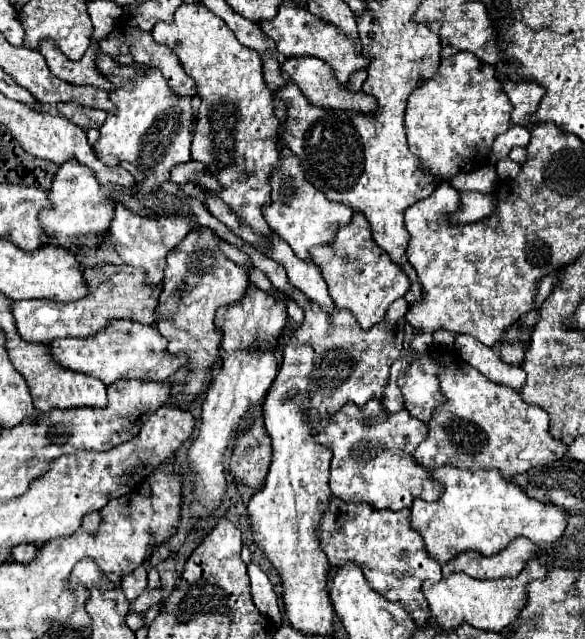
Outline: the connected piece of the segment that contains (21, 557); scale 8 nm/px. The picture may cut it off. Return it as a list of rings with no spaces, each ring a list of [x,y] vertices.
[[[22,544],[22,546],[16,546],[14,548],[14,554],[12,558],[16,562],[22,562],[22,564],[28,564],[36,558],[36,546],[30,546],[30,544]]]

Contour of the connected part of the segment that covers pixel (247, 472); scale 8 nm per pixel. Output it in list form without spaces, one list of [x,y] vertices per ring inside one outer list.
[[[262,416],[236,436],[236,444],[230,456],[230,474],[234,480],[258,490],[266,482],[266,474],[272,462],[272,442],[266,434]]]

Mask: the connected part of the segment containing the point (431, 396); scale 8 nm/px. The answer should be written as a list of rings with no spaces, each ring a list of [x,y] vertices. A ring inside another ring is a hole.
[[[424,354],[410,362],[408,370],[398,376],[398,388],[404,396],[404,408],[424,424],[432,418],[434,410],[442,406],[444,394],[438,386],[440,364],[436,358]]]

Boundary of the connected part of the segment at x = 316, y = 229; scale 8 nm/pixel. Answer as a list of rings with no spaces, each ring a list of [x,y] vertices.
[[[278,146],[278,152],[280,152],[278,166],[270,172],[272,204],[264,206],[262,214],[264,214],[264,220],[268,222],[268,226],[282,240],[286,240],[290,244],[294,254],[298,258],[310,262],[308,250],[316,244],[330,244],[334,240],[336,230],[346,226],[352,220],[354,210],[340,202],[328,200],[318,188],[314,188],[310,182],[306,182],[300,162],[298,162],[298,158],[294,158],[294,154],[290,154],[290,150],[282,150],[282,146]]]

